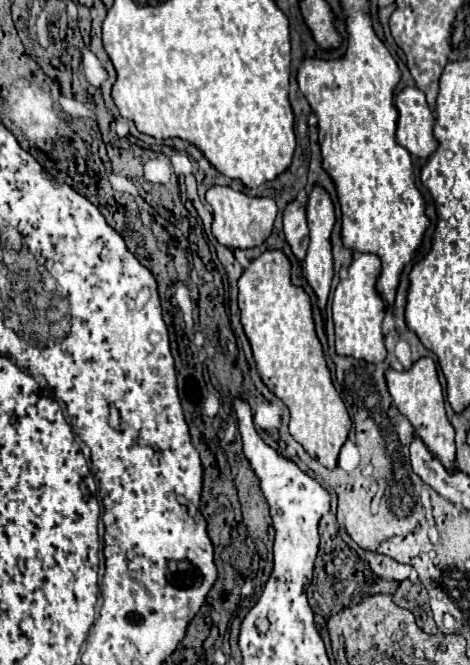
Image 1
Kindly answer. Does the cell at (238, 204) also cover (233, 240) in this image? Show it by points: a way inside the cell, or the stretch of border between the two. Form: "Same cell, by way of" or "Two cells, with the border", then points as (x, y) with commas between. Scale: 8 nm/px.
Same cell, by way of (235, 222)

